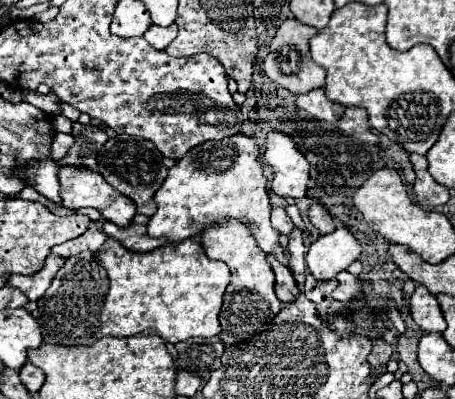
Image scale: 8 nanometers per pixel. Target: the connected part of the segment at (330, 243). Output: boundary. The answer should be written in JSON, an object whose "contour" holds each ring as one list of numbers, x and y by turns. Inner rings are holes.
{"contour":[[338,227,332,233,320,235,306,253,308,271,318,279,334,279,362,253,358,239,346,229]]}

